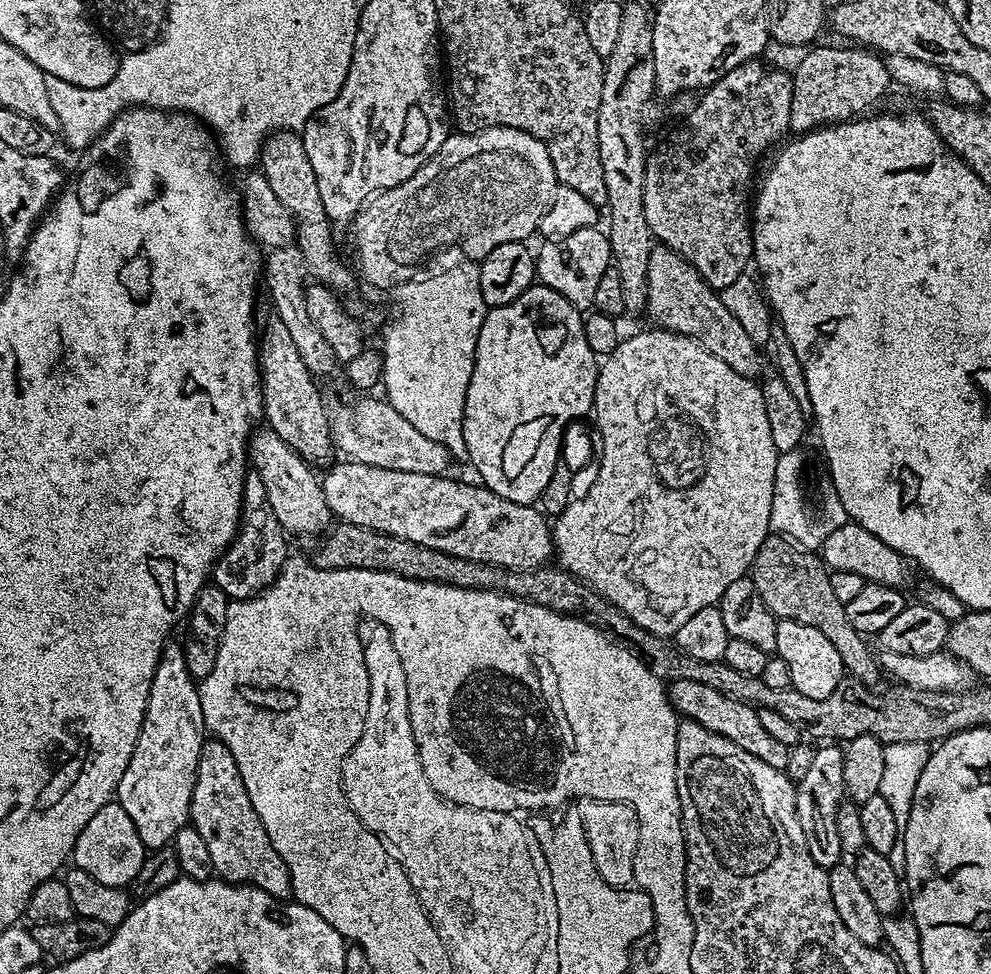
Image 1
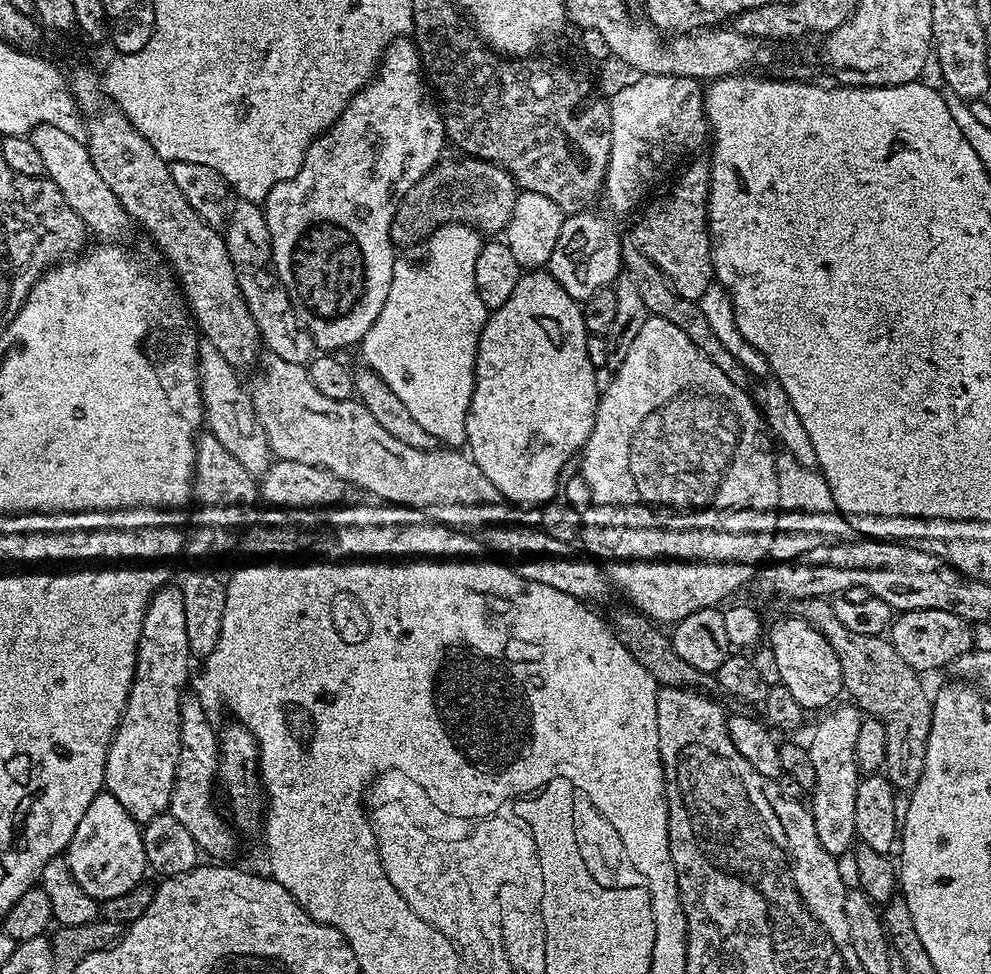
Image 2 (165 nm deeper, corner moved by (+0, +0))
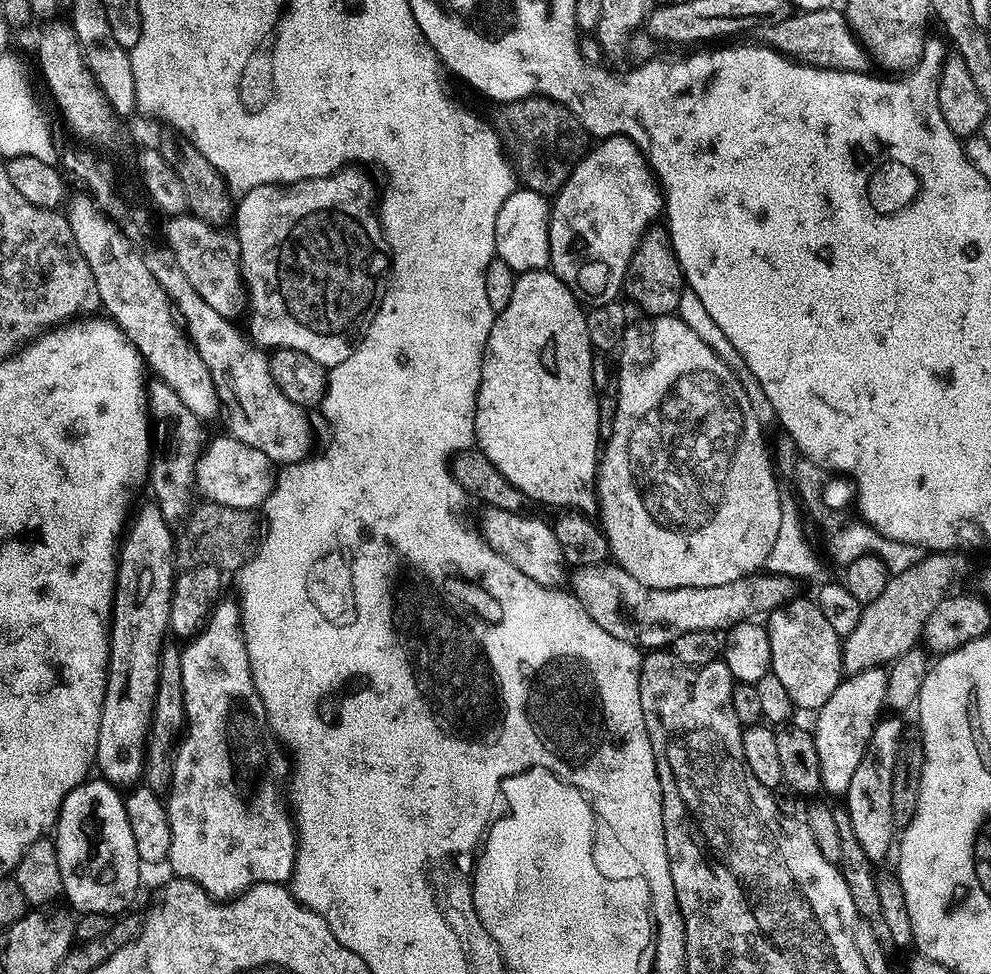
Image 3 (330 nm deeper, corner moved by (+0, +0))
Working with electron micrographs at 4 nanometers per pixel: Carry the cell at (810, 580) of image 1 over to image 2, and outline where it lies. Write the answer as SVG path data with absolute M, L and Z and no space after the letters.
M827 599L794 600L790 604L791 615L801 616L810 622L830 642L838 662L842 666L845 693L849 692L857 708L869 717L883 721L886 730L886 758L884 768L888 781L897 790L911 790L922 778L926 762L926 746L932 725L932 700L924 689L921 673L915 672L894 650L891 639L884 636L854 634L838 622L831 603Z

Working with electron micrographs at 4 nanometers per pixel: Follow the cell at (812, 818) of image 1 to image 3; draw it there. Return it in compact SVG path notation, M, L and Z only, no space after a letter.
M876 667L841 679L834 694L830 694L827 702L815 713L816 753L820 763L820 782L825 793L828 791L830 795L840 797L847 793L850 778L854 778L854 770L858 770L858 762L862 762L862 754L866 754L872 732L881 719L887 676L883 667Z

